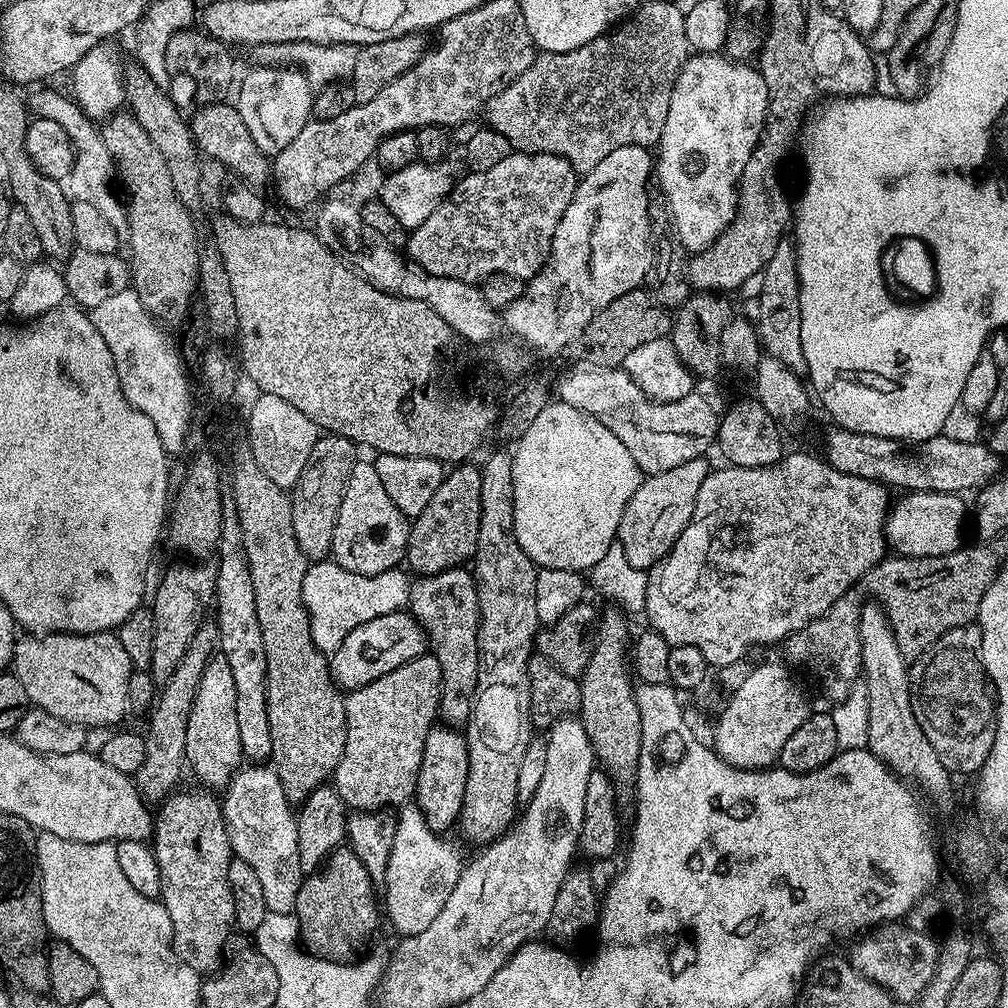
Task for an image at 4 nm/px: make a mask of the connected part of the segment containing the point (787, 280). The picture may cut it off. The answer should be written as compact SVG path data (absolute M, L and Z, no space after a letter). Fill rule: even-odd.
M781 242L778 250L766 262L758 277L760 301L756 304L754 327L760 338L761 349L774 357L782 366L797 374L807 373L806 358L802 354L802 310L800 283L796 274L796 250L791 243Z

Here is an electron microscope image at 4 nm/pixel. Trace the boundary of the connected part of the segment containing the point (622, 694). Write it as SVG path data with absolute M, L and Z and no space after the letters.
M609 607L605 612L599 613L590 662L583 676L579 677L578 719L590 738L592 752L599 767L607 772L617 785L632 786L636 782L636 767L642 750L642 718L638 718L634 676L630 671L629 617L619 607Z

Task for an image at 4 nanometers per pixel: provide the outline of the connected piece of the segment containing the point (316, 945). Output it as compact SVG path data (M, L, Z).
M348 846L337 848L323 867L305 875L294 909L303 947L319 960L337 962L351 961L357 954L363 953L363 948L371 942L380 920L382 924L378 892L372 887L372 876Z

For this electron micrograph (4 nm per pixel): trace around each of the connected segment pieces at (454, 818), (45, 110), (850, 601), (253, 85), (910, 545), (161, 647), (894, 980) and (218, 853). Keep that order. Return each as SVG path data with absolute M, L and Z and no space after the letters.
M452 726L431 728L426 734L426 746L422 750L422 766L418 770L414 797L414 802L422 810L430 830L444 834L447 833L447 828L457 827L469 770L467 735Z
M36 92L32 96L30 96L30 108L33 113L39 118L50 118L50 122L58 122L58 126L62 126L62 130L66 130L66 134L70 138L70 142L72 143L72 149L74 150L74 166L70 170L70 174L68 175L68 179L66 181L66 191L71 197L72 200L77 200L78 202L86 202L90 206L94 206L94 210L98 210L98 214L102 214L102 218L106 218L106 222L110 222L113 228L120 230L125 227L126 224L126 208L122 203L121 197L120 200L118 197L112 193L112 180L114 184L114 177L117 175L116 166L112 162L112 155L110 154L110 150L106 150L106 142L102 142L102 138L100 137L99 127L92 121L90 117L88 117L85 112L76 104L76 101L72 99L71 95L65 94L64 96L60 92Z
M849 594L838 598L826 614L822 614L814 622L810 622L802 630L783 641L784 652L796 664L809 668L816 675L824 696L831 702L839 702L847 698L857 687L862 676L862 646L860 645L860 610L861 601Z
M252 66L242 76L234 92L236 109L238 114L242 114L242 122L246 122L246 130L250 130L250 138L258 142L258 150L274 158L286 150L286 146L290 146L290 142L302 134L302 126L313 119L313 85L308 83L303 71L295 66Z
M908 492L900 501L893 503L884 521L884 538L893 553L901 556L941 556L961 547L960 531L964 528L963 495L955 492Z
M184 562L188 564L180 564L177 568L172 568L164 576L164 581L156 588L156 593L151 593L150 607L152 610L152 617L154 618L154 654L150 654L150 662L152 667L150 669L152 676L157 682L165 682L174 670L177 669L178 664L182 662L186 650L190 646L190 642L194 638L194 634L200 629L202 620L200 615L204 611L211 609L214 604L214 597L216 595L216 564L212 562Z
M889 922L873 928L852 948L850 963L868 980L882 986L892 999L907 1006L926 990L940 958L940 944L928 932L909 928L904 922Z
M204 786L195 787L188 788L185 792L173 791L159 805L161 808L160 812L158 808L154 816L154 839L150 847L158 862L159 899L166 906L166 914L170 914L174 950L183 958L186 966L190 966L195 972L212 974L221 967L226 949L233 939L236 911L234 894L230 890L230 862L234 859L234 853L228 837L228 827L224 824L224 809L217 793Z

